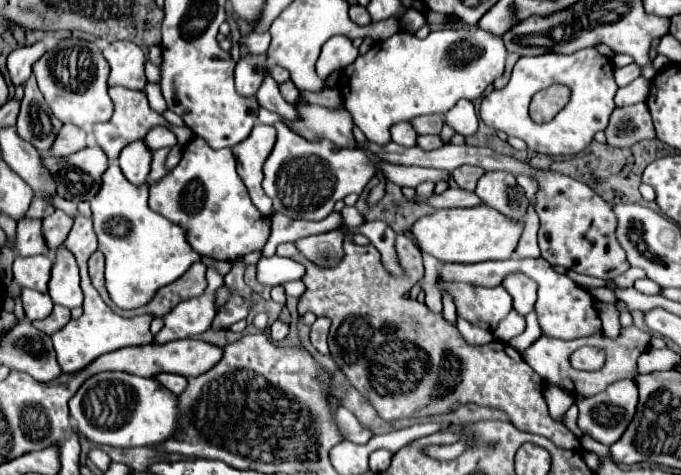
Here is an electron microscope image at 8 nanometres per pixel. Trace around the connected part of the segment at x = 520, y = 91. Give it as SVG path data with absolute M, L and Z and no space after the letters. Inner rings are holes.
M597 49L577 51L573 55L545 53L537 57L521 57L513 67L509 83L503 89L493 89L483 97L479 111L481 119L495 131L523 139L531 151L545 155L575 155L583 151L593 141L593 135L603 131L609 123L609 115L615 109L613 99L619 89L613 71L613 61L603 57ZM553 83L571 87L571 101L549 123L535 123L529 117L529 103L537 91L543 91Z

